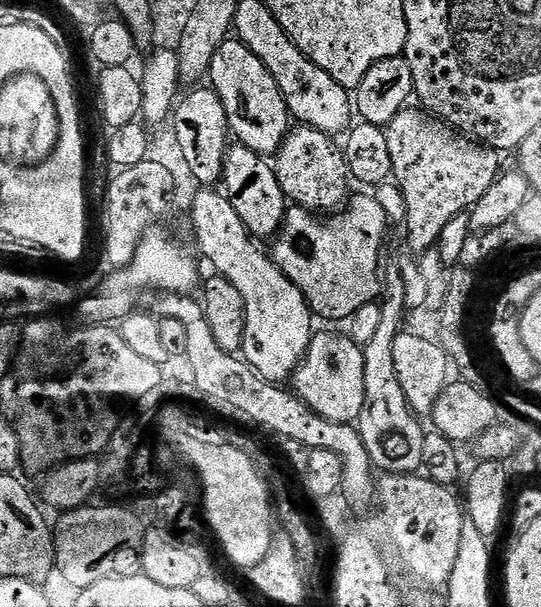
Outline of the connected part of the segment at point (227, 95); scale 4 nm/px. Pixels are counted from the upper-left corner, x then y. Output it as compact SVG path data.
M229 38L218 46L212 63L210 86L218 98L222 98L222 106L226 106L229 133L259 156L275 157L290 131L286 98L282 98L282 90L278 90L278 82L274 82L270 70L262 66L262 61L241 40Z

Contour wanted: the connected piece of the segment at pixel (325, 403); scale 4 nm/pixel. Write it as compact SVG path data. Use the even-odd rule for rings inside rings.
M317 331L294 373L295 395L322 418L339 424L359 421L366 398L364 349L340 332Z

